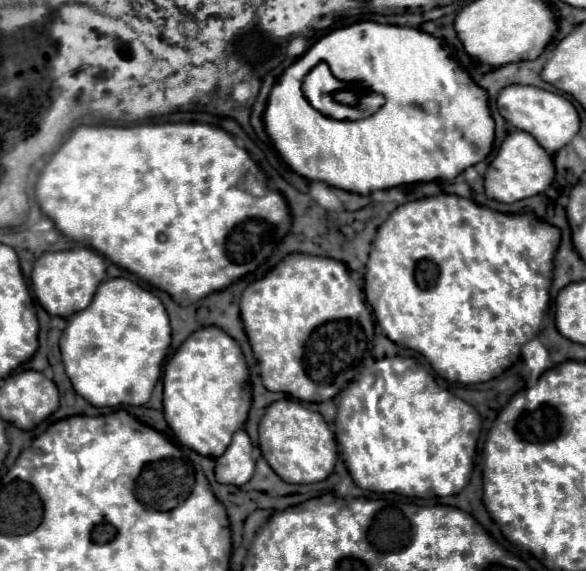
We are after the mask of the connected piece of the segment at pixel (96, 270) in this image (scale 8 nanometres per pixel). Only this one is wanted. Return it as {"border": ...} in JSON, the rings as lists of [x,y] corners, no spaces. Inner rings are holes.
{"border":[[[81,247],[73,251],[43,253],[33,265],[31,285],[39,305],[51,317],[71,317],[75,311],[83,311],[91,303],[95,289],[99,287],[103,277],[105,277],[105,259],[97,251]]]}

